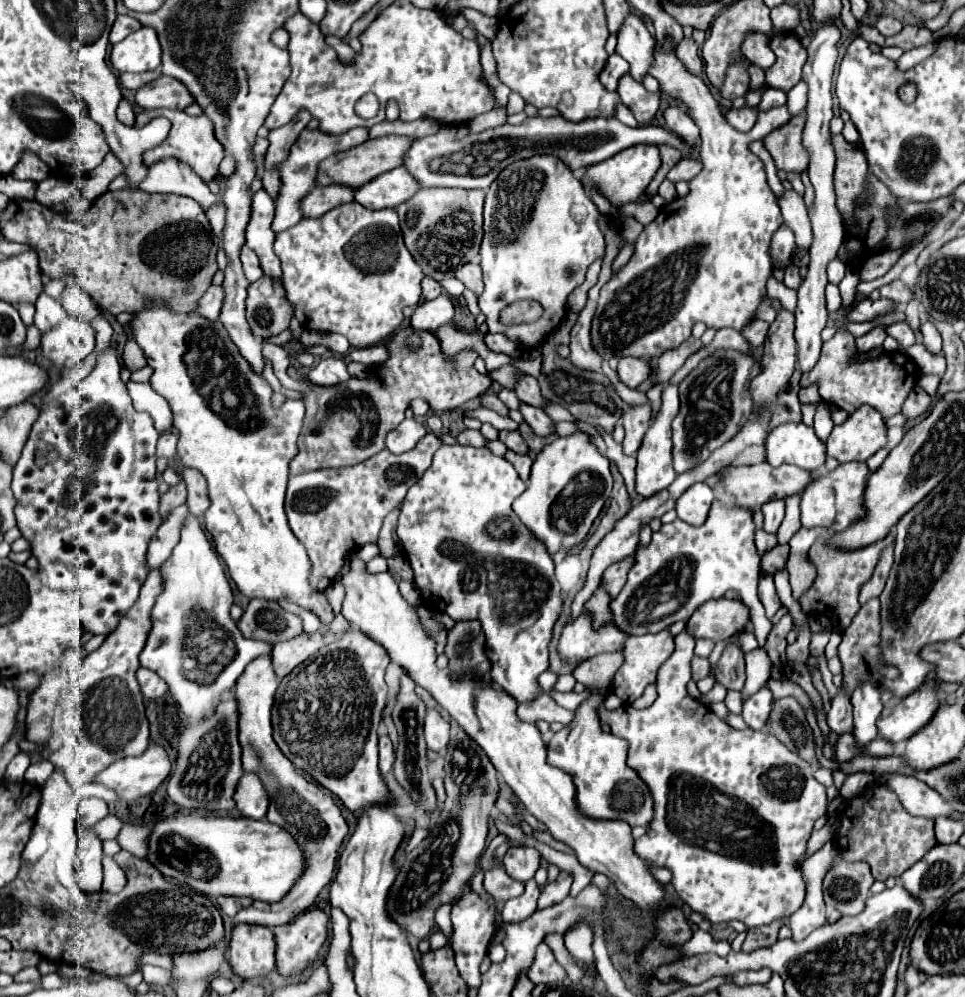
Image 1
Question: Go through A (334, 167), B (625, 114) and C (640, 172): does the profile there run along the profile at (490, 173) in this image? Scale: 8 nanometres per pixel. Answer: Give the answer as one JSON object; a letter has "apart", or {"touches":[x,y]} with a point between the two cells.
{"A":{"touches":[407,151]},"B":{"touches":[624,123]},"C":{"touches":[621,152]}}

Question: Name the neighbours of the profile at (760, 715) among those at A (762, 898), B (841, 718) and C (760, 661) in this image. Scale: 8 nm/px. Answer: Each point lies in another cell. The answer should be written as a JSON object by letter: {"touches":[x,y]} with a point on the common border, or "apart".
{"A":{"touches":[755,729]},"B":"apart","C":{"touches":[753,693]}}

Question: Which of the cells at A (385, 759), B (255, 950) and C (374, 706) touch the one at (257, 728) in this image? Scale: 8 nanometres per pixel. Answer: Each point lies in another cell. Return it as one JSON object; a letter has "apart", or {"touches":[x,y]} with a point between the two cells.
{"A":"apart","B":{"touches":[253,924]},"C":{"touches":[284,754]}}

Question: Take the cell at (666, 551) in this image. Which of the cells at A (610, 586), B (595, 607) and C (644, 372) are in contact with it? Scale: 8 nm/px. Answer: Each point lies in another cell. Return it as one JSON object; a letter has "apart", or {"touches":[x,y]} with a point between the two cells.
{"A":{"touches":[626,579]},"B":{"touches":[608,610]},"C":"apart"}

